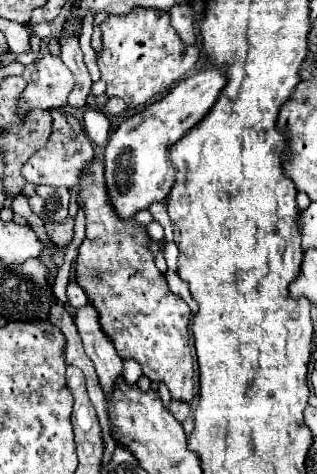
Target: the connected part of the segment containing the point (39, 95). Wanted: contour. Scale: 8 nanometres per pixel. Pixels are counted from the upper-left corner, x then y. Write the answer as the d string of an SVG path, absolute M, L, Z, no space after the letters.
M46 53L36 67L38 77L26 85L20 97L22 115L32 109L58 109L66 105L66 97L74 87L72 71L60 57Z

